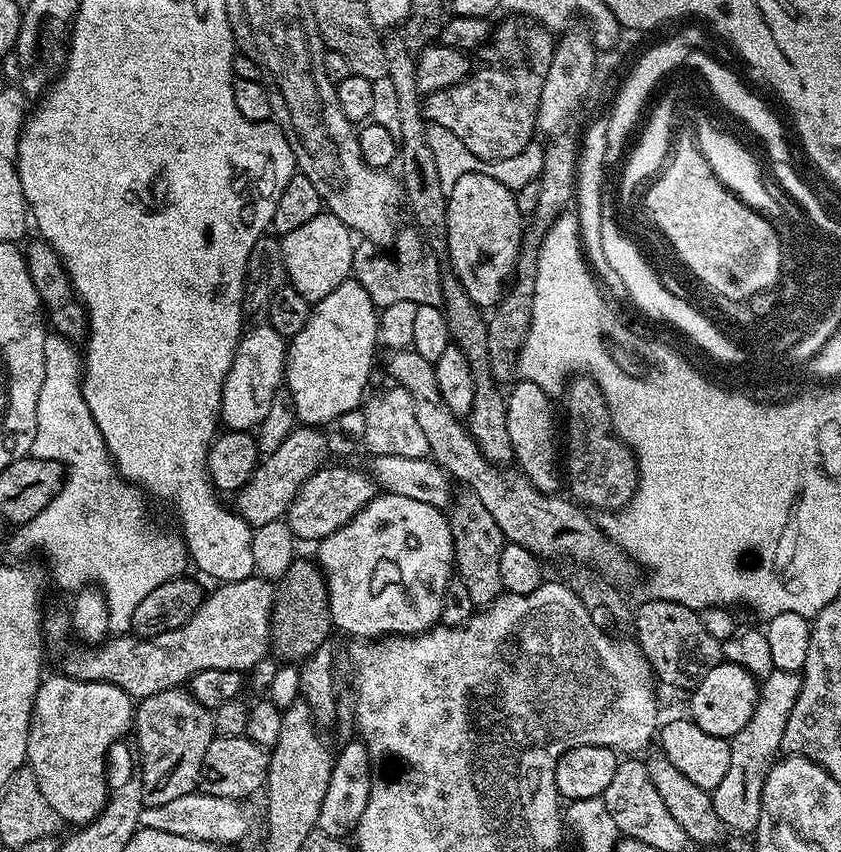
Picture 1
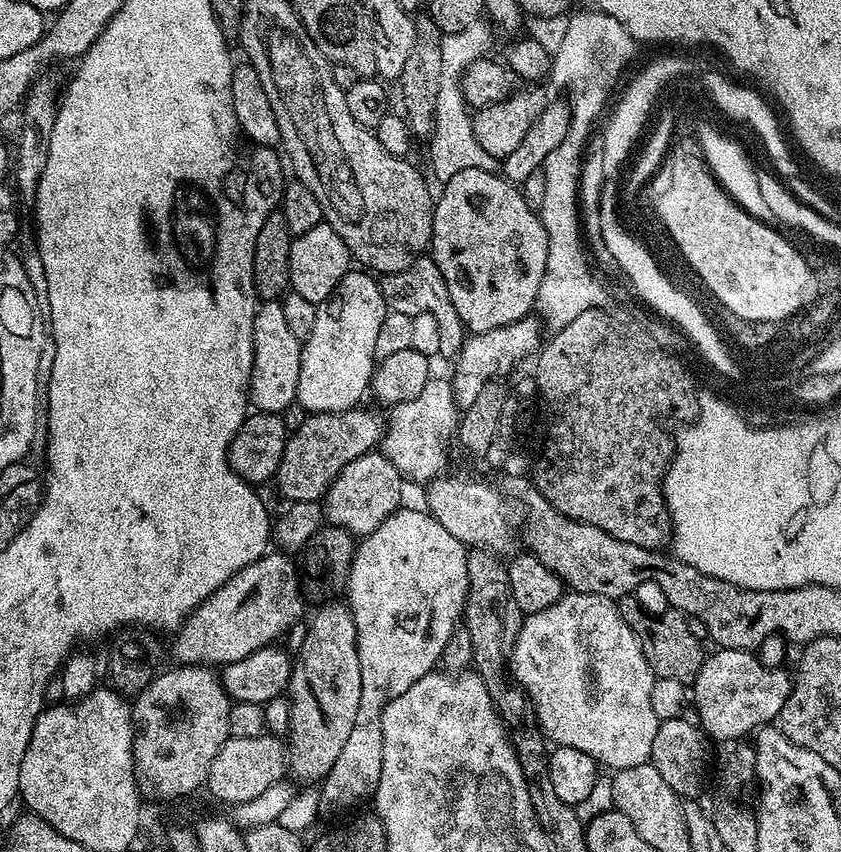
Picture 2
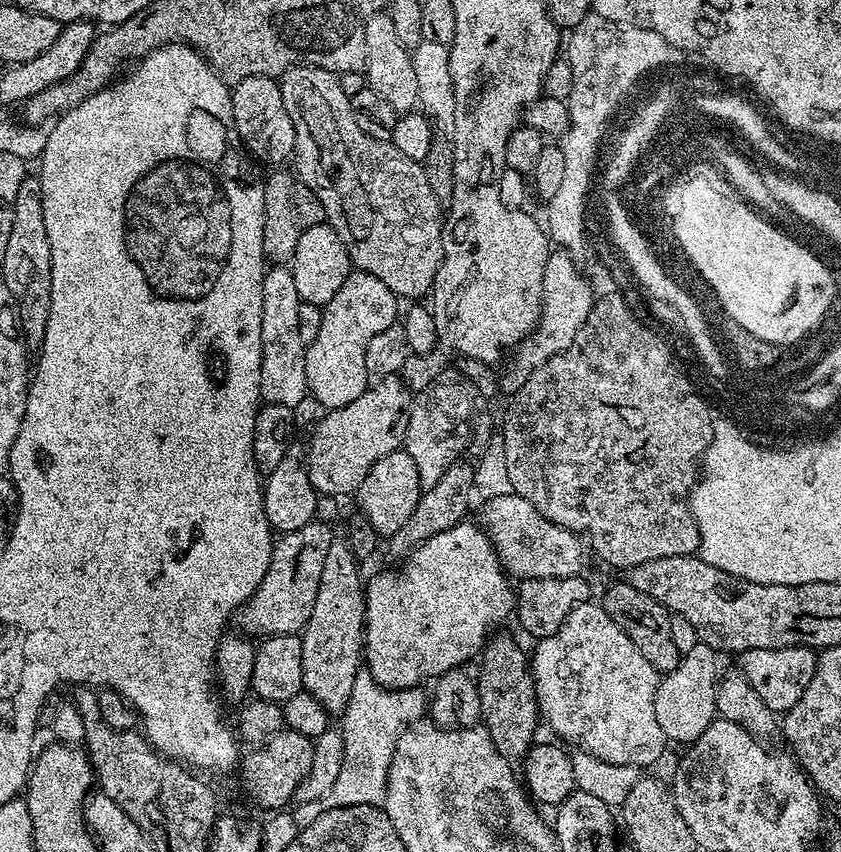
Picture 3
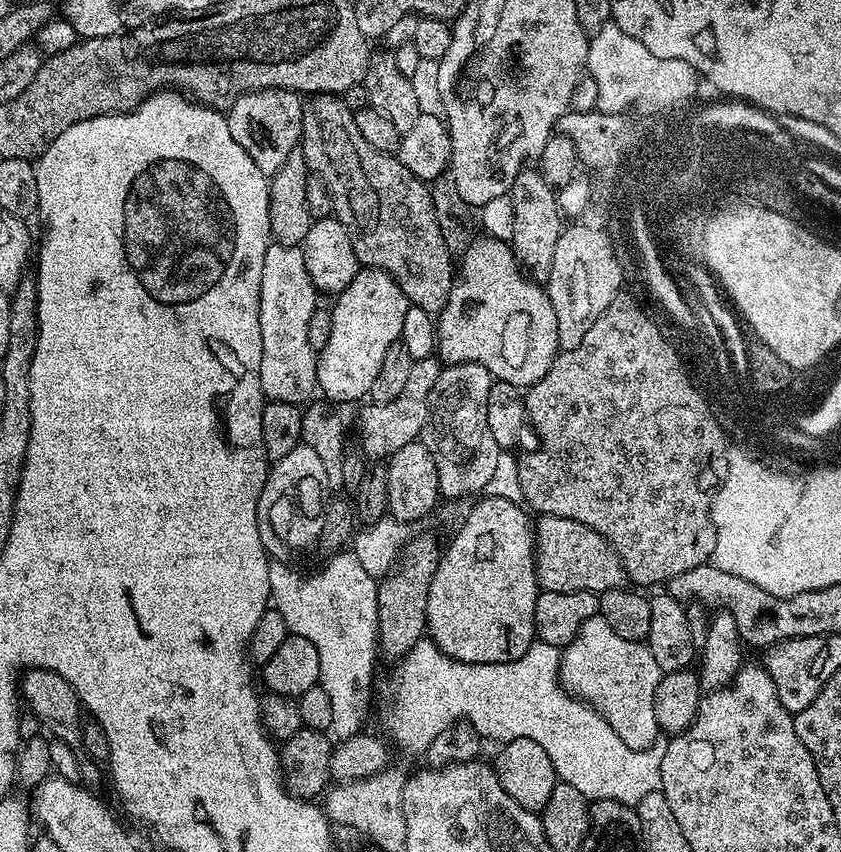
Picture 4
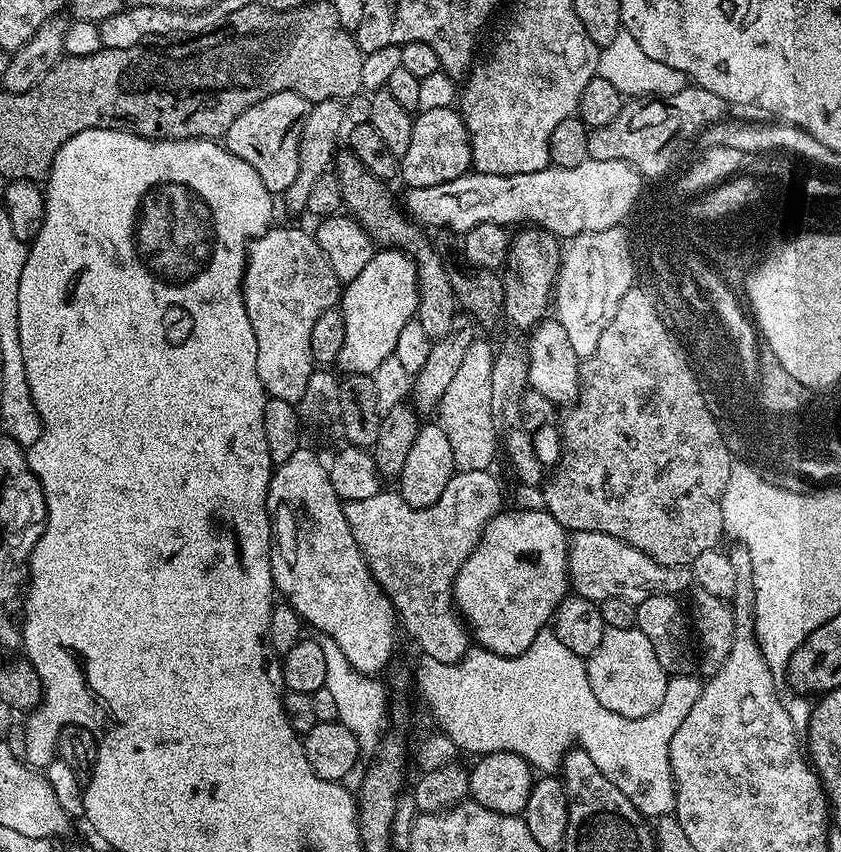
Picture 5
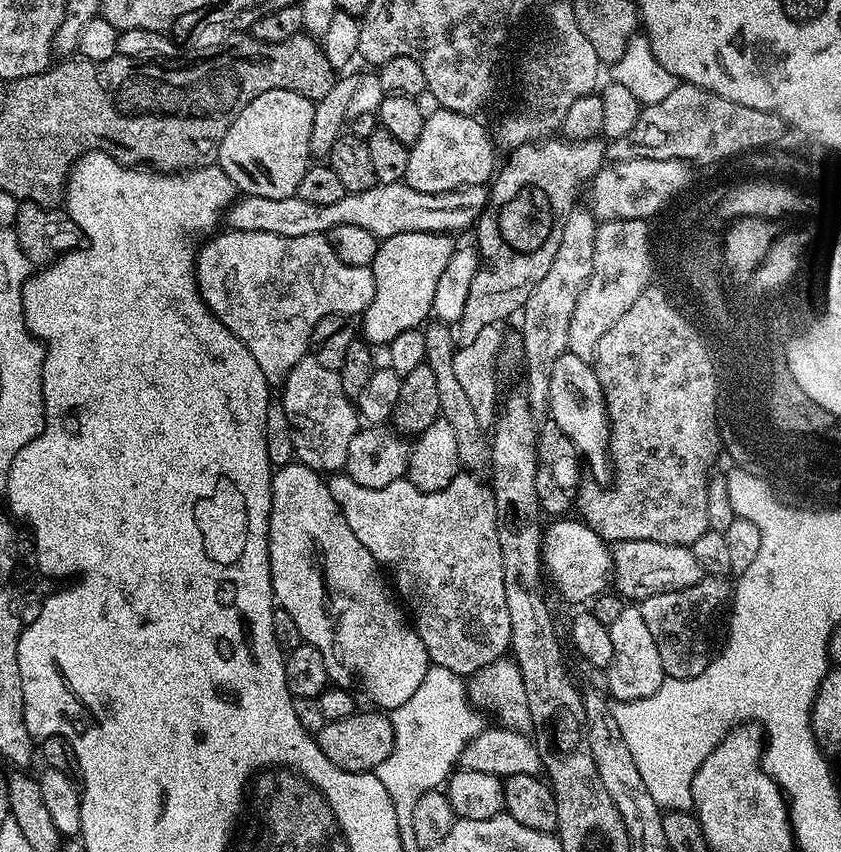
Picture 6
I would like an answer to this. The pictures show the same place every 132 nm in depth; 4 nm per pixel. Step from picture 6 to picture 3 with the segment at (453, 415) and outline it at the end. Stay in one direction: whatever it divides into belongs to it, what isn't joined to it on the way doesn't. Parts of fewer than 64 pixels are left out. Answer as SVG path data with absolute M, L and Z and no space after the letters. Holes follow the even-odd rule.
M297 66L284 71L283 76L279 77L278 83L282 90L282 102L286 102L286 110L290 113L290 122L294 122L294 142L296 143L296 151L294 153L294 161L296 160L296 168L294 167L295 175L298 177L299 183L310 186L310 190L314 190L314 194L318 194L318 198L322 198L324 219L338 234L338 238L342 238L342 242L352 259L353 269L365 272L366 274L374 274L374 278L386 282L386 286L396 297L404 299L405 296L408 302L416 302L421 298L427 297L431 293L432 283L438 274L438 266L444 257L444 251L442 250L444 233L442 231L442 200L434 191L430 190L430 185L426 182L423 163L419 160L406 158L406 154L400 153L387 140L370 138L370 134L365 134L356 125L354 114L350 114L349 96L342 94L342 86L340 85L337 73L327 72L324 68Z

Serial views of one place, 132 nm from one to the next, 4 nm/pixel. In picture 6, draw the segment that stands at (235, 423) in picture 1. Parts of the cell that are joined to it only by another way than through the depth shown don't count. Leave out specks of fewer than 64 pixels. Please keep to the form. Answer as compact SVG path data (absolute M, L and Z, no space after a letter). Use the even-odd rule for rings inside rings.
M220 230L199 245L196 253L196 291L204 299L208 311L217 316L242 341L246 350L250 350L250 354L254 354L258 366L262 366L262 374L268 380L269 385L280 386L290 374L290 370L294 370L294 366L298 366L298 362L309 355L308 343L314 334L314 326L318 326L322 318L330 314L342 314L349 318L356 318L367 310L374 298L374 274L369 266L350 266L342 262L342 258L334 254L331 239L327 235L286 238L282 234L266 234L262 230Z

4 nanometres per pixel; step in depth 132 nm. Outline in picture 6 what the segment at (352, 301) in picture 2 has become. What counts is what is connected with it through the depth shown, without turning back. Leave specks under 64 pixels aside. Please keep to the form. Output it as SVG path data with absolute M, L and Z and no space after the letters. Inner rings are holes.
M411 232L410 234L394 234L380 241L378 254L371 264L374 274L374 298L370 306L362 314L362 336L373 346L386 346L402 334L402 330L420 328L433 315L434 289L438 286L438 278L442 278L442 270L446 270L446 262L456 253L457 241L451 235L442 232Z

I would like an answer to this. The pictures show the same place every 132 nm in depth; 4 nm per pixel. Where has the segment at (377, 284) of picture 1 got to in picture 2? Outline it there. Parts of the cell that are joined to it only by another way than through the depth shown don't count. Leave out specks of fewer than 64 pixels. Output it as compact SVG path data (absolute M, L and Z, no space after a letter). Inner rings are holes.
M425 254L415 260L404 272L385 275L380 280L380 289L389 312L415 316L418 312L434 314L438 321L440 356L454 358L462 350L466 339L464 323L458 318L458 310L454 310L454 302L450 302L450 290L446 290L446 278L442 278L442 270L432 261L431 255Z

